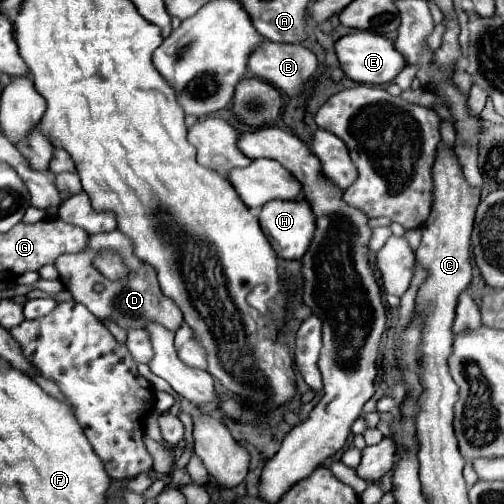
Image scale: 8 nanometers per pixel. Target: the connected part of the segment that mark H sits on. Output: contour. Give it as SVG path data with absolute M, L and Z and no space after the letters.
M271 200L259 212L259 226L279 258L301 260L315 230L305 200Z

